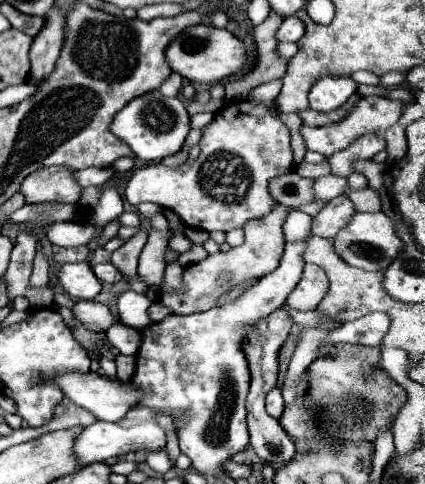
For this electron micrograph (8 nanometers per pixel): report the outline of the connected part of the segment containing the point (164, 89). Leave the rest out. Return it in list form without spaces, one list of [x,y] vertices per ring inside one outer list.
[[[171,73],[169,75],[169,79],[161,85],[161,93],[165,95],[165,97],[177,97],[177,93],[181,91],[181,85],[183,85],[183,77],[181,75],[175,75],[175,73]]]

